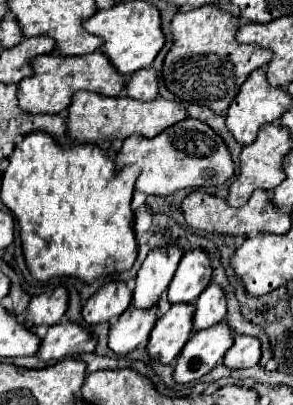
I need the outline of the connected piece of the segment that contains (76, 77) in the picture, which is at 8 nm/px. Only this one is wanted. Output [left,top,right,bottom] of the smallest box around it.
[18,52,126,114]

